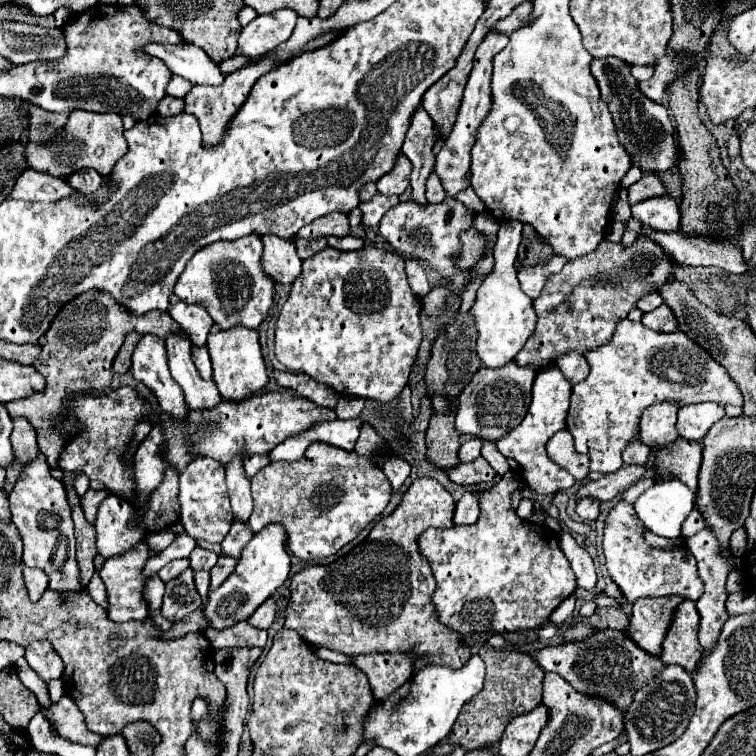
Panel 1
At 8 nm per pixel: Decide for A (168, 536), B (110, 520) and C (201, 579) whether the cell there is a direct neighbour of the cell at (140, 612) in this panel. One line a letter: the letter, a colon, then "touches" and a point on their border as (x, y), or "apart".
A: touches (150, 547)
B: touches (125, 551)
C: apart

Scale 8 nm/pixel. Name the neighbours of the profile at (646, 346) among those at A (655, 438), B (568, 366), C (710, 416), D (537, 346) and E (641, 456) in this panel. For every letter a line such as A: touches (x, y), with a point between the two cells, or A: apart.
A: touches (655, 403)
B: touches (588, 372)
C: touches (703, 401)
D: touches (608, 340)
E: touches (626, 446)

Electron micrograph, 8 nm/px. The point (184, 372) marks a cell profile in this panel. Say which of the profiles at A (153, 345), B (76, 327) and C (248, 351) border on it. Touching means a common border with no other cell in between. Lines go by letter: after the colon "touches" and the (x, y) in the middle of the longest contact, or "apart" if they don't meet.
A: touches (174, 378)
B: touches (174, 332)
C: touches (217, 389)

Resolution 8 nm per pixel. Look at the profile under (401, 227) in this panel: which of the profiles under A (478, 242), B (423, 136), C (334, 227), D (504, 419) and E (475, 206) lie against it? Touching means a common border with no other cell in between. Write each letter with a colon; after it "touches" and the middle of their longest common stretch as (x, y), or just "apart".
A: touches (460, 248)
B: touches (418, 203)
C: apart
D: apart
E: touches (465, 205)

